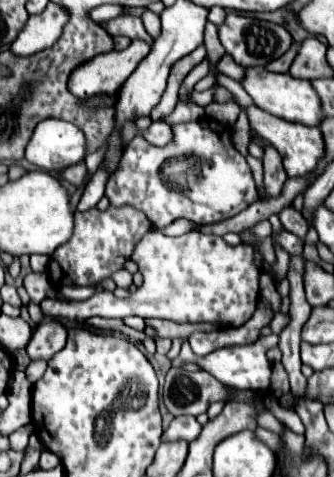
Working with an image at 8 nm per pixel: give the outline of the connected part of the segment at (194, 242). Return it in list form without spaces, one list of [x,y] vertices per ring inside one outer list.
[[[148,233],[134,249],[132,261],[138,263],[144,285],[126,299],[116,299],[114,293],[102,291],[86,301],[56,301],[44,299],[40,303],[42,315],[52,319],[86,321],[88,317],[156,317],[176,323],[214,323],[222,321],[238,327],[250,319],[258,301],[258,267],[254,265],[250,245],[228,245],[222,237],[204,233],[186,233],[182,237],[166,237],[162,233]]]

